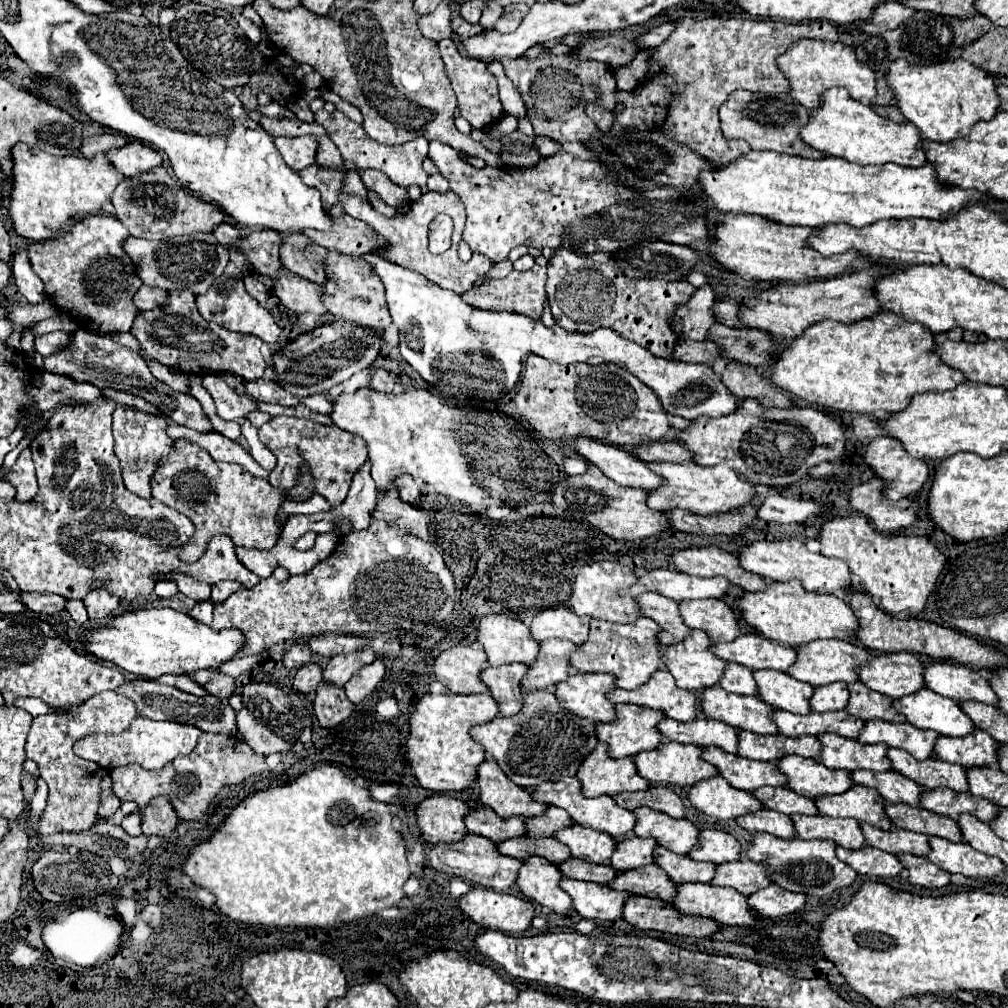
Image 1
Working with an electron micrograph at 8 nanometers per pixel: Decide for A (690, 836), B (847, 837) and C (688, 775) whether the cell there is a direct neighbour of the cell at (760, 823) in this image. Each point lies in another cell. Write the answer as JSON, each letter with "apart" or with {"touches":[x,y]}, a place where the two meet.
{"A":"apart","B":{"touches":[793,825]},"C":"apart"}

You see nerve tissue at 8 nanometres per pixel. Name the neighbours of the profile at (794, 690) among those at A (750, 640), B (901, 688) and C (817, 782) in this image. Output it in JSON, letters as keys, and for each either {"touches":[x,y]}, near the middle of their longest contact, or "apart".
{"A":{"touches":[770,669]},"B":"apart","C":"apart"}

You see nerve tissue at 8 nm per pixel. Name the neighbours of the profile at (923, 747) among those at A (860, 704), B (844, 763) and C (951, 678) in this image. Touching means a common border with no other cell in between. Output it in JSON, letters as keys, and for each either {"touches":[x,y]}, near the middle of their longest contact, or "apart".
{"A":{"touches":[885,720]},"B":{"touches":[873,743]},"C":"apart"}

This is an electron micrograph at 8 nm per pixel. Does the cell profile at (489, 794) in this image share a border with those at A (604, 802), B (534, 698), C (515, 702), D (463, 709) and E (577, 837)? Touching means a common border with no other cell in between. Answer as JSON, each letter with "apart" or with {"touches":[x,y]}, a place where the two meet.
{"A":{"touches":[539,801]},"B":{"touches":[508,776]},"C":"apart","D":{"touches":[478,768]},"E":"apart"}

